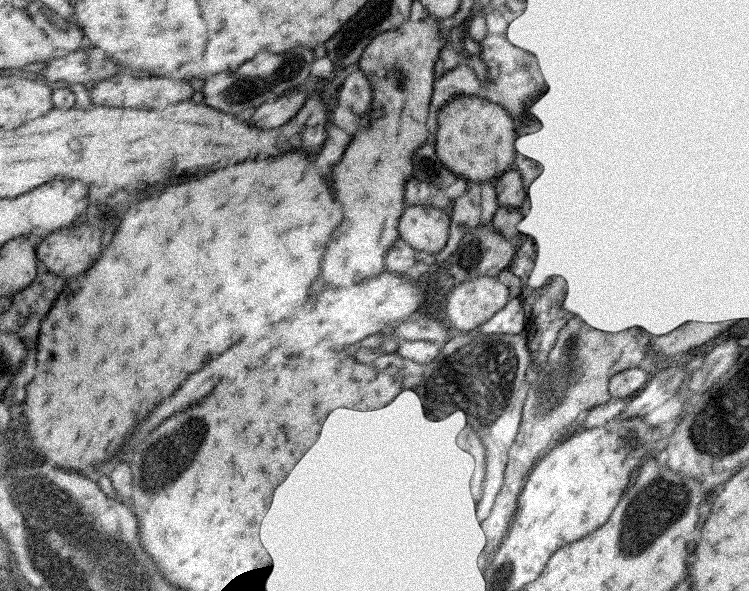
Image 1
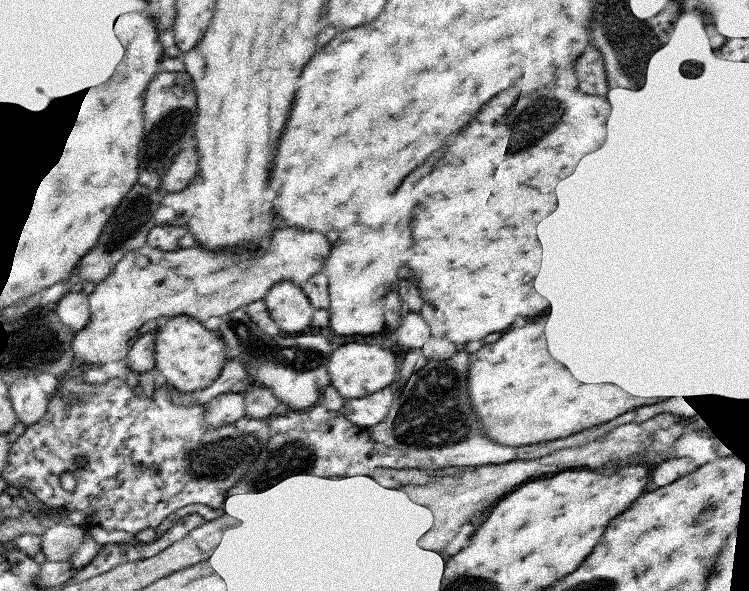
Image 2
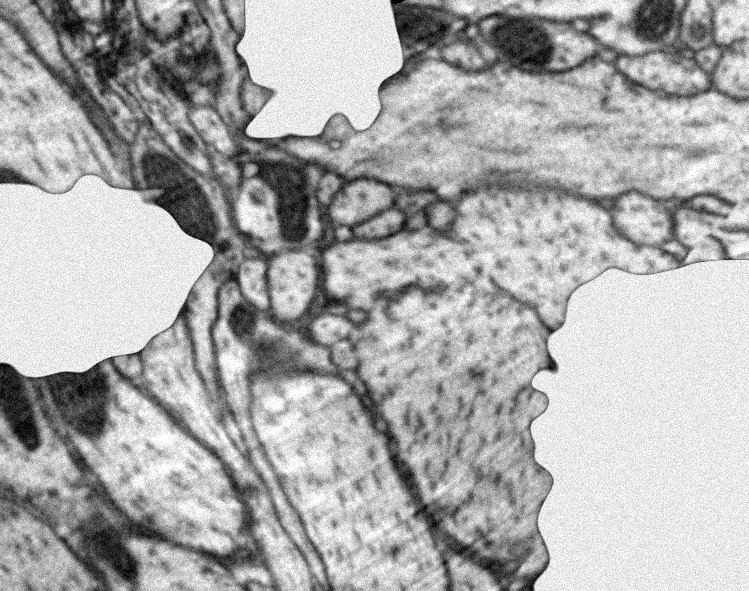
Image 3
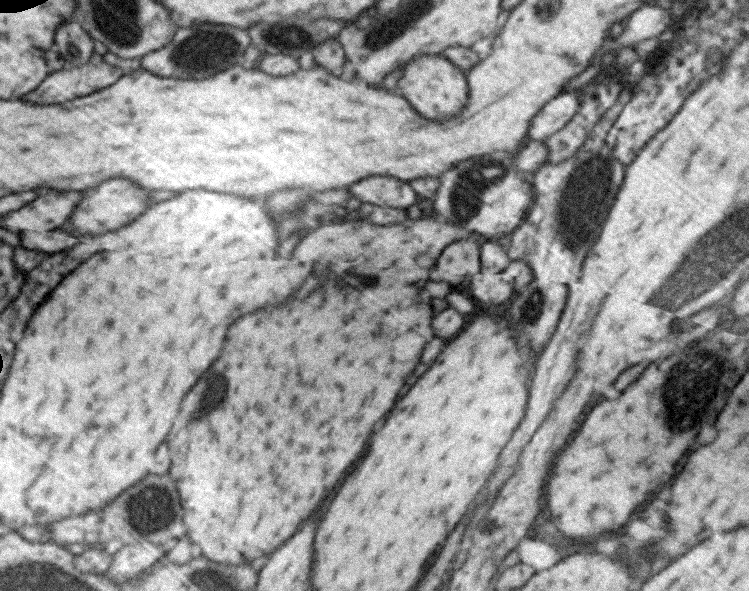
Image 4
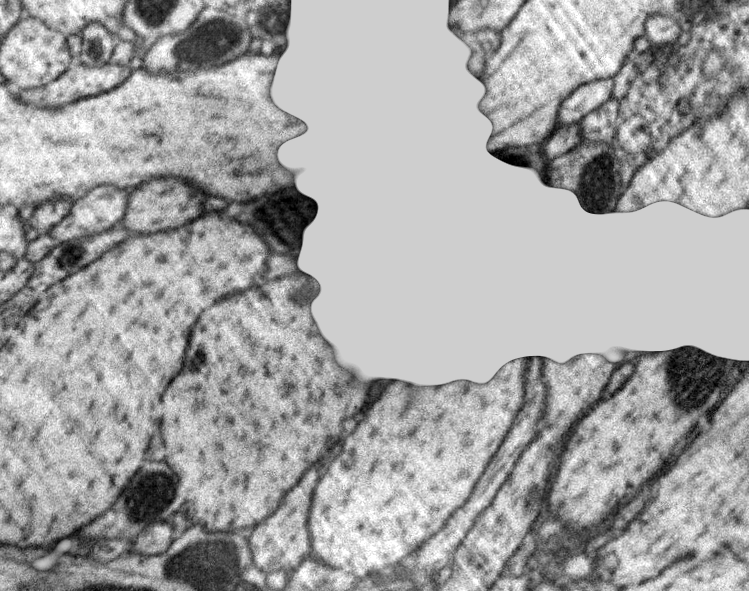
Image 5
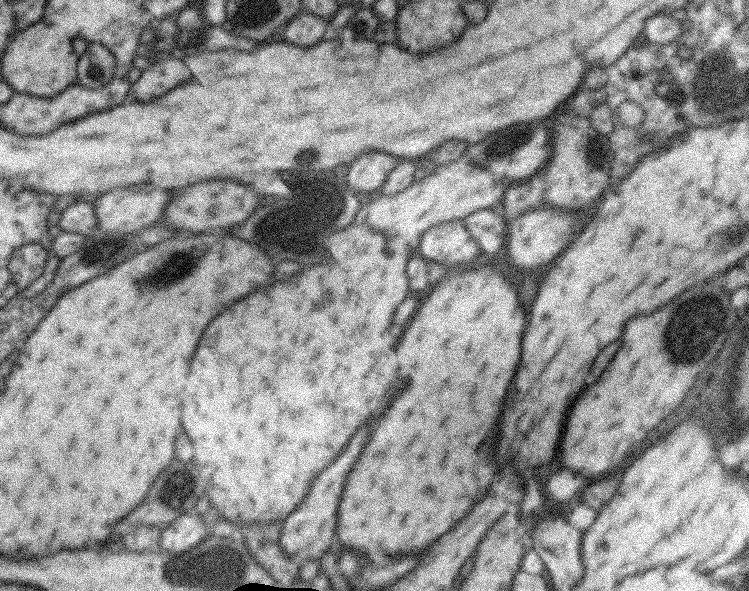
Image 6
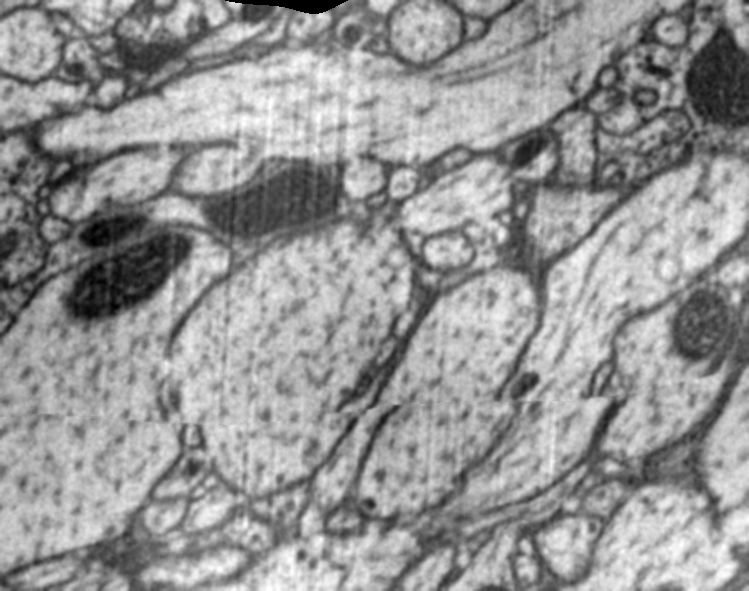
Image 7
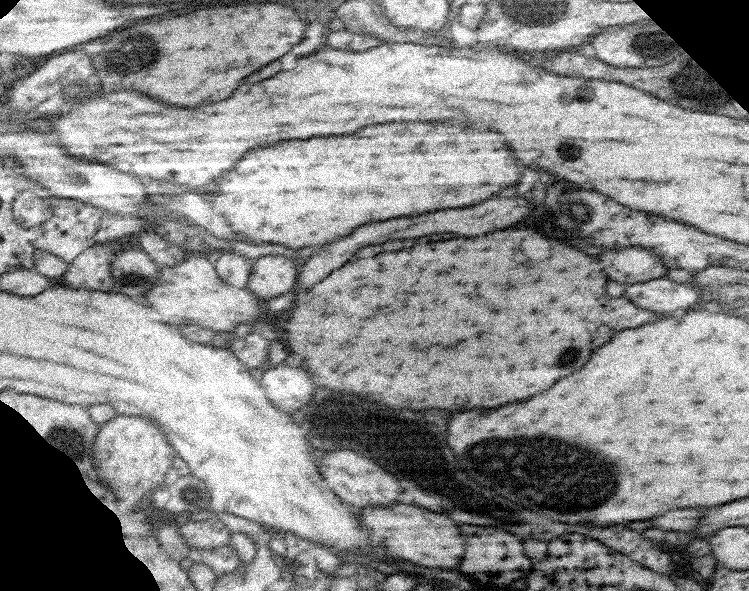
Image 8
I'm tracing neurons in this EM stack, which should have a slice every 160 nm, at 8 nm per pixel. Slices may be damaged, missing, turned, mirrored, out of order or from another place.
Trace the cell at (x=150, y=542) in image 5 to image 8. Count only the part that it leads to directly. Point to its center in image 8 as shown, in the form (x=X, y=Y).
(x=634, y=265)

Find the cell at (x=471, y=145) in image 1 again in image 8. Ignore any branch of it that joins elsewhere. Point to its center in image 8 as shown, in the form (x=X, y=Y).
(x=132, y=455)

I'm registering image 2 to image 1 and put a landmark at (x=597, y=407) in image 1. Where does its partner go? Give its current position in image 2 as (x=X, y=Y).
(x=456, y=548)

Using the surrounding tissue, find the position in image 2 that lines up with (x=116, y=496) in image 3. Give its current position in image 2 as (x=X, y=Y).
(x=544, y=585)

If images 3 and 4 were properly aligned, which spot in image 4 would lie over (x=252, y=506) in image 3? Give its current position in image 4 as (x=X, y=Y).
(x=523, y=494)

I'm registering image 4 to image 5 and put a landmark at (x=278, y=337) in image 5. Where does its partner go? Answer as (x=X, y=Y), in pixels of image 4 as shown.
(x=309, y=341)

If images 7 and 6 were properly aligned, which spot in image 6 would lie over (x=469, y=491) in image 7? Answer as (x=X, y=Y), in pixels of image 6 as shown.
(x=466, y=501)

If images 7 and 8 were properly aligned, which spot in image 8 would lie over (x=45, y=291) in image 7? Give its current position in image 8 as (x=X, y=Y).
(x=597, y=520)

